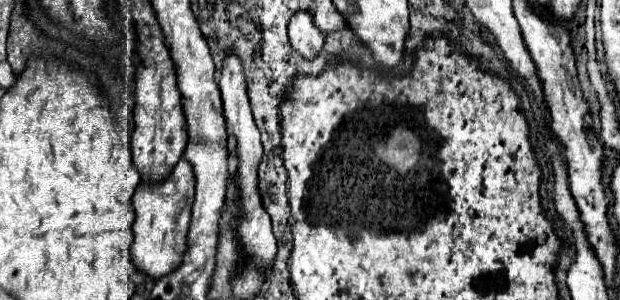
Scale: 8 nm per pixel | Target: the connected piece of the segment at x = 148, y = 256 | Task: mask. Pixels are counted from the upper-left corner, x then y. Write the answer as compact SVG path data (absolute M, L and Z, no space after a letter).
M181 159L171 175L157 185L139 185L133 195L133 207L137 219L133 225L135 241L131 245L131 257L137 271L149 275L151 279L161 279L173 273L185 255L187 247L187 231L191 223L191 205L195 195L195 177L191 165Z

